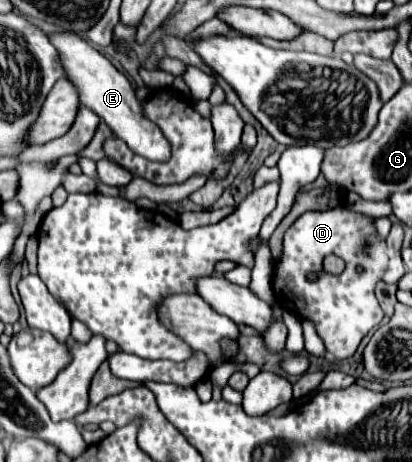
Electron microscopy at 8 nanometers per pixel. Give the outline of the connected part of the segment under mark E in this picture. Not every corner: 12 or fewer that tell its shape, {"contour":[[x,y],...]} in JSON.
{"contour":[[73,32],[53,34],[81,106],[135,154],[167,162],[171,146],[135,88]]}

